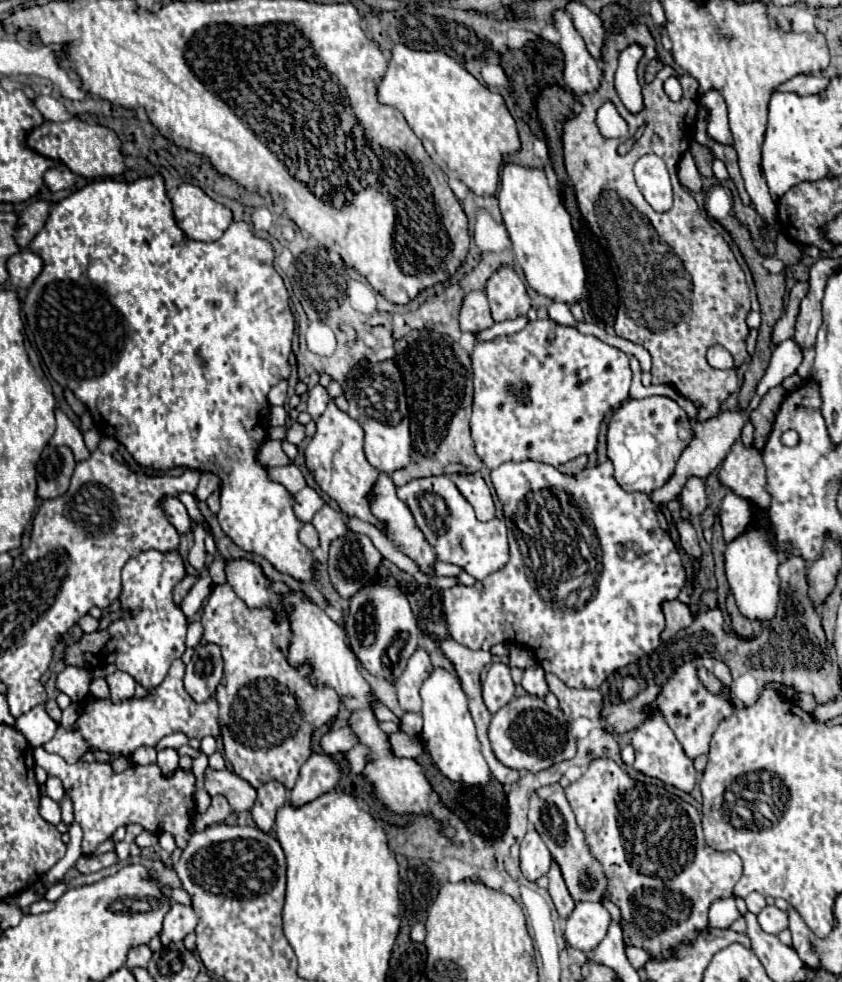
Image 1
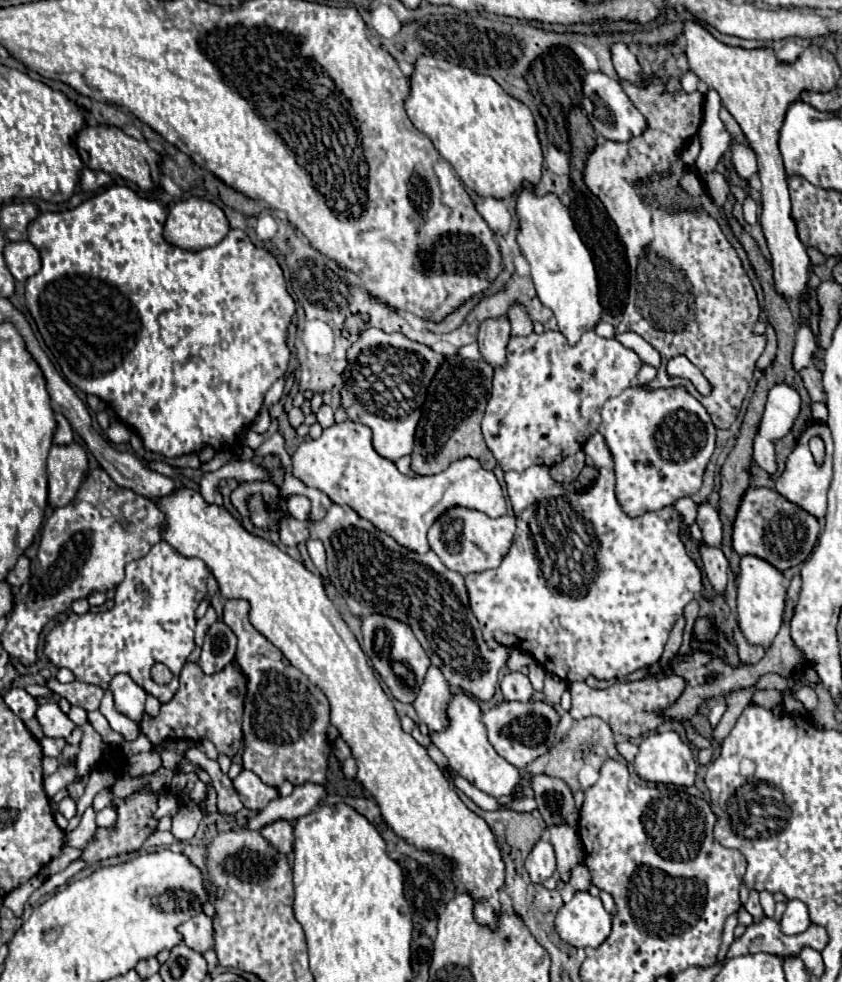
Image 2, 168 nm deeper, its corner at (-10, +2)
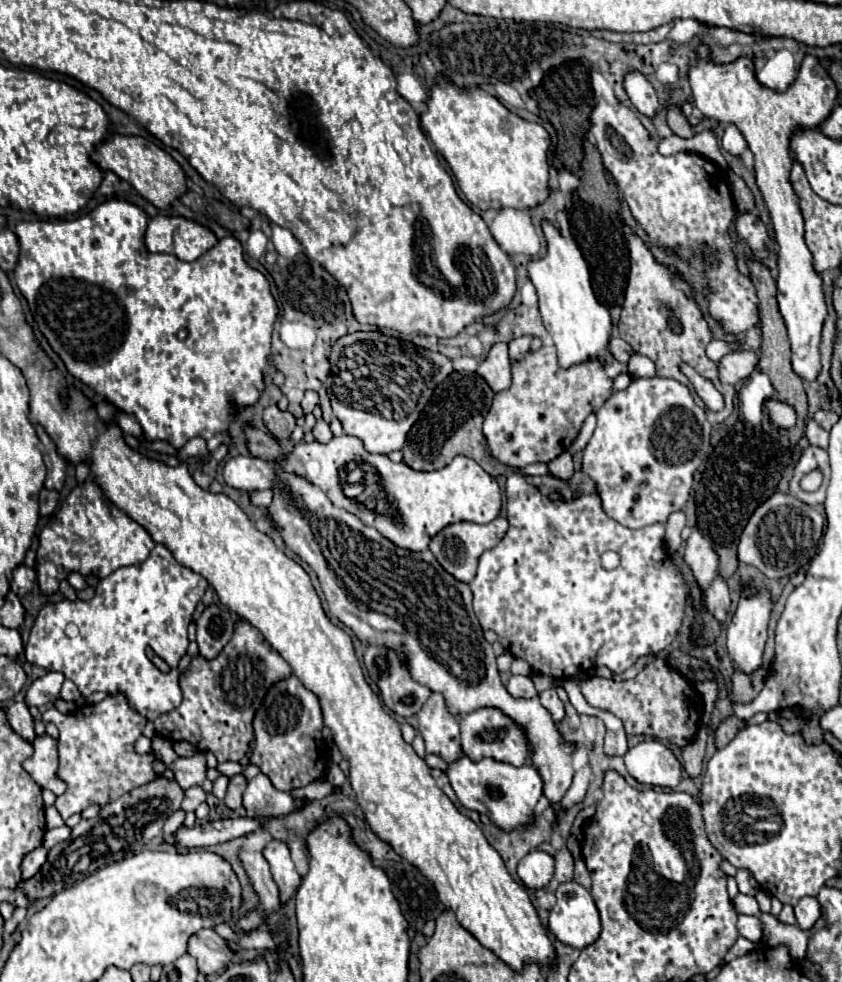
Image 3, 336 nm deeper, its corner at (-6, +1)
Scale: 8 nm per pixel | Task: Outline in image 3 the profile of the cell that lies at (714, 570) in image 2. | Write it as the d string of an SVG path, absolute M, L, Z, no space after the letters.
M717 576L711 582L711 586L707 588L705 596L707 596L707 610L719 622L725 622L727 620L727 614L729 614L729 608L731 608L731 598L729 598L729 590L727 590L725 580L721 576Z

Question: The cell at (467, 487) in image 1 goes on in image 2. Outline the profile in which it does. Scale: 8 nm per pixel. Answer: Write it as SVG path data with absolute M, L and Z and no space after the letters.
M345 419L343 423L333 423L331 427L323 429L319 439L311 439L311 441L301 443L299 449L293 455L293 473L305 485L323 491L337 505L349 505L355 513L359 513L359 517L371 521L377 529L391 535L399 545L403 545L405 549L417 551L417 553L427 553L429 551L427 529L449 507L463 505L463 507L469 507L469 509L483 511L489 517L501 517L501 515L507 514L506 498L499 481L495 479L495 475L491 471L483 469L477 459L471 459L471 457L459 459L459 461L451 463L445 471L441 471L437 475L431 475L431 477L421 477L421 475L405 477L397 471L393 461L383 459L373 449L371 429L367 429L367 425L359 425L351 419Z

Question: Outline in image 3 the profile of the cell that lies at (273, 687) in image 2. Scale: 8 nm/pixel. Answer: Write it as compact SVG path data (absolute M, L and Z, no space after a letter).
M291 676L287 680L277 682L265 696L263 706L259 708L255 720L255 750L251 756L251 764L259 766L261 772L273 782L277 790L295 790L305 788L313 780L321 778L319 768L319 746L321 746L321 730L323 716L319 700L297 680Z

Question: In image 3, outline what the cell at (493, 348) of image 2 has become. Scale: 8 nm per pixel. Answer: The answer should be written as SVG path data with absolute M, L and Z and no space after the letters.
M495 344L487 358L479 362L477 374L491 386L495 394L507 390L511 386L511 362L507 356L507 346Z

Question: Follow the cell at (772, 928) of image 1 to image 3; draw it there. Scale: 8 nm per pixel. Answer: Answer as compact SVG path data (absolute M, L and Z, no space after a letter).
M801 898L795 906L795 918L801 930L811 930L821 916L821 904L817 898Z

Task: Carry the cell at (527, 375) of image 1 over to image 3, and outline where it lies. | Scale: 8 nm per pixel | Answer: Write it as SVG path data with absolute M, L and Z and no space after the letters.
M543 344L537 352L527 352L527 356L525 356L523 360L515 362L515 364L511 366L511 372L513 372L513 384L511 384L511 388L507 388L507 390L495 394L495 398L493 398L493 406L491 406L491 410L489 410L489 414L485 416L485 422L483 422L483 434L485 434L487 442L489 442L491 454L493 454L501 464L505 464L505 466L513 466L513 468L525 468L525 466L535 464L535 462L545 462L545 464L547 464L547 462L551 462L553 458L557 458L561 452L569 450L571 442L575 440L575 436L577 436L579 430L581 430L583 420L585 420L591 412L597 412L599 406L609 398L609 394L611 394L611 380L613 380L617 374L623 372L623 364L617 362L613 356L609 356L605 366L603 366L601 362L597 362L597 360L589 360L589 362L583 362L583 364L571 366L571 368L567 368L567 370L561 370L559 364L557 364L557 352L555 352L555 346L553 346L553 344Z

